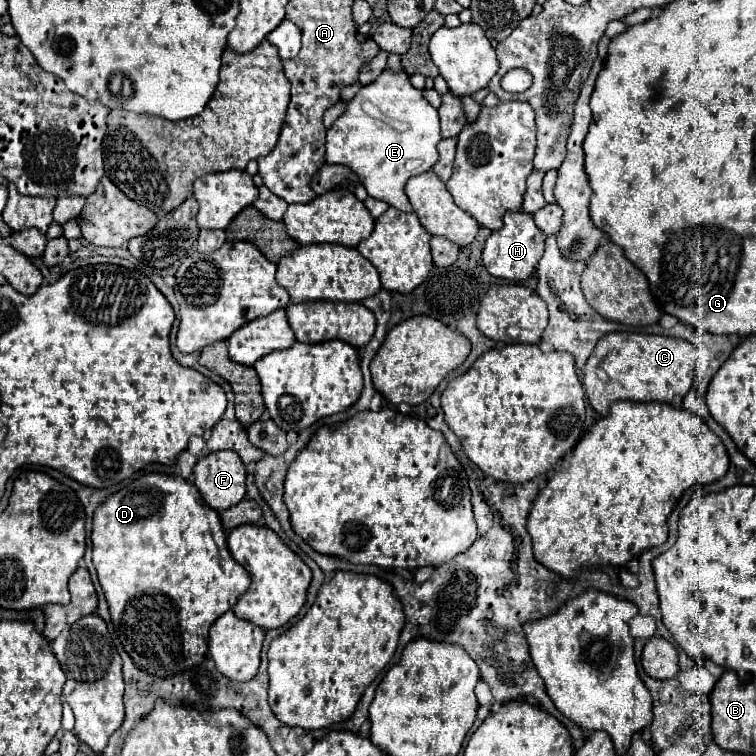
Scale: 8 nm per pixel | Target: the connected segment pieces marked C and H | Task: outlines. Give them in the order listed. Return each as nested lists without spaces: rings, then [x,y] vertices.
[[[616,331],[604,335],[604,339],[596,343],[596,351],[592,351],[584,365],[582,385],[590,405],[600,415],[606,415],[610,405],[622,399],[664,401],[674,407],[682,407],[682,399],[692,387],[694,363],[694,345],[686,339]]]
[[[508,211],[504,215],[502,229],[498,229],[486,239],[484,251],[482,251],[482,263],[488,269],[488,273],[494,277],[504,277],[510,281],[524,281],[534,273],[538,265],[544,253],[544,241],[546,241],[546,235],[544,231],[536,227],[532,215],[524,211],[512,211],[512,213]]]

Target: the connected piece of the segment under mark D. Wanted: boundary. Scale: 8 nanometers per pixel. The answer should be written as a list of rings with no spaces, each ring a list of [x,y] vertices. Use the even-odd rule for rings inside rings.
[[[146,473],[106,497],[94,511],[92,545],[92,561],[116,633],[134,663],[156,677],[170,677],[198,665],[206,655],[210,625],[232,609],[252,583],[248,571],[232,559],[226,547],[218,511],[204,503],[196,485],[178,475]]]

